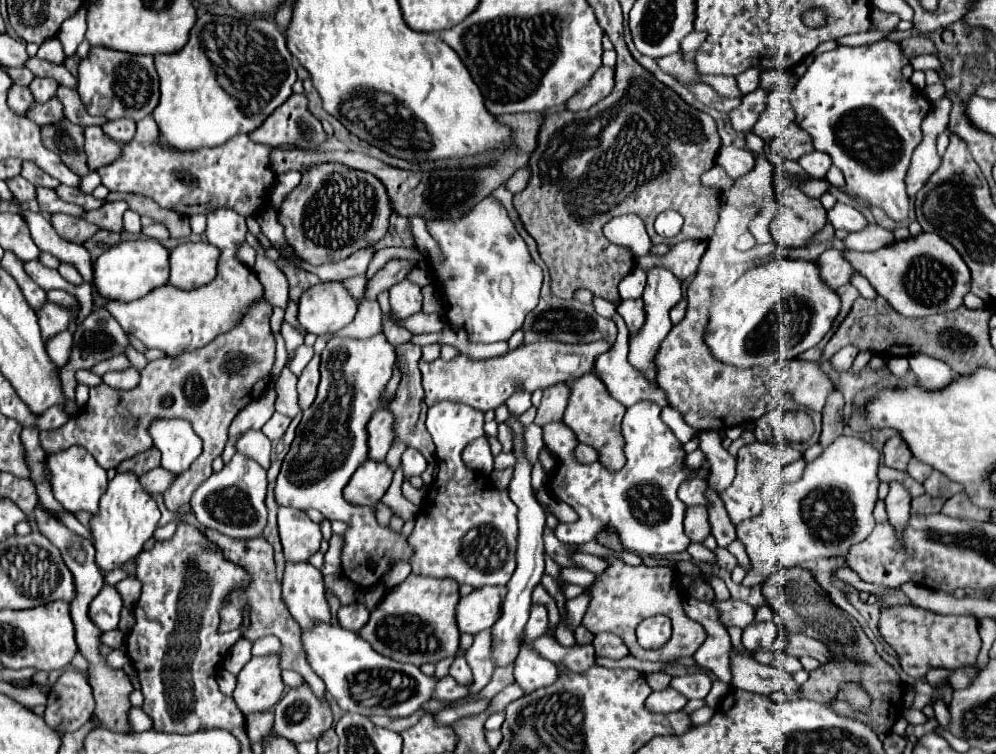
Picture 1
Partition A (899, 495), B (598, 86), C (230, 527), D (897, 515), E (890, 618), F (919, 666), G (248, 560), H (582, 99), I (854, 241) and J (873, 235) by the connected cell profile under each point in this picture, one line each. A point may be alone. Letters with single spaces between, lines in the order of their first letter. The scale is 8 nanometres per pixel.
A D
B H
C
E F
G
I J

